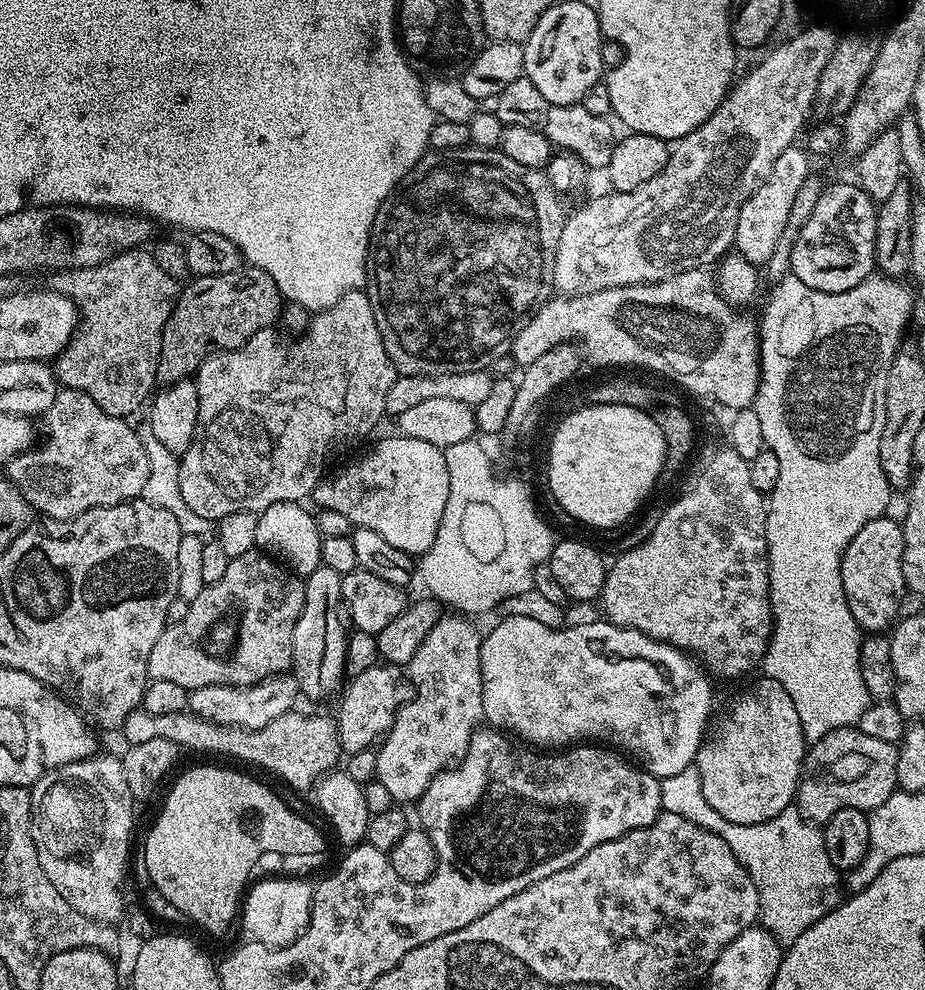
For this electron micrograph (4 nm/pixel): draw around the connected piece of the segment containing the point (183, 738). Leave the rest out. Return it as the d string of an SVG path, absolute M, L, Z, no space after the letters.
M137 710L126 718L122 735L129 745L149 741L150 738L166 738L184 750L189 748L192 752L233 756L236 760L245 760L273 772L292 788L309 790L315 789L320 778L333 771L342 757L337 721L328 716L303 716L300 710L282 714L282 718L274 718L274 722L266 722L266 726L251 730L215 724L187 710L178 714L150 714Z

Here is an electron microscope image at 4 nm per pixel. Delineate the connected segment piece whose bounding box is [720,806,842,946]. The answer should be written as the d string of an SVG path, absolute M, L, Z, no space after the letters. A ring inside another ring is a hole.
M794 806L757 824L724 820L720 837L750 874L761 904L759 923L781 946L793 944L802 938L802 934L806 934L814 922L834 911L836 905L841 903L842 876L830 862L823 831L804 820Z

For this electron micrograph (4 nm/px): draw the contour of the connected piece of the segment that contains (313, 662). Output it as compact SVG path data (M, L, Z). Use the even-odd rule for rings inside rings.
M325 566L315 568L304 580L304 609L294 626L292 639L292 667L299 691L304 692L312 700L324 700L331 692L339 693L345 683L345 652L348 648L346 631L346 616L342 611L344 599L342 598L341 575Z

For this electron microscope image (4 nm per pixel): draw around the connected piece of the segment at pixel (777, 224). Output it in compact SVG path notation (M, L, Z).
M793 146L780 152L762 186L758 186L758 190L754 190L754 194L750 194L750 198L742 206L738 214L734 248L751 264L764 266L774 252L774 246L782 235L786 218L790 215L790 206L797 197L797 191L810 175L808 160L810 161L809 153L800 146Z

